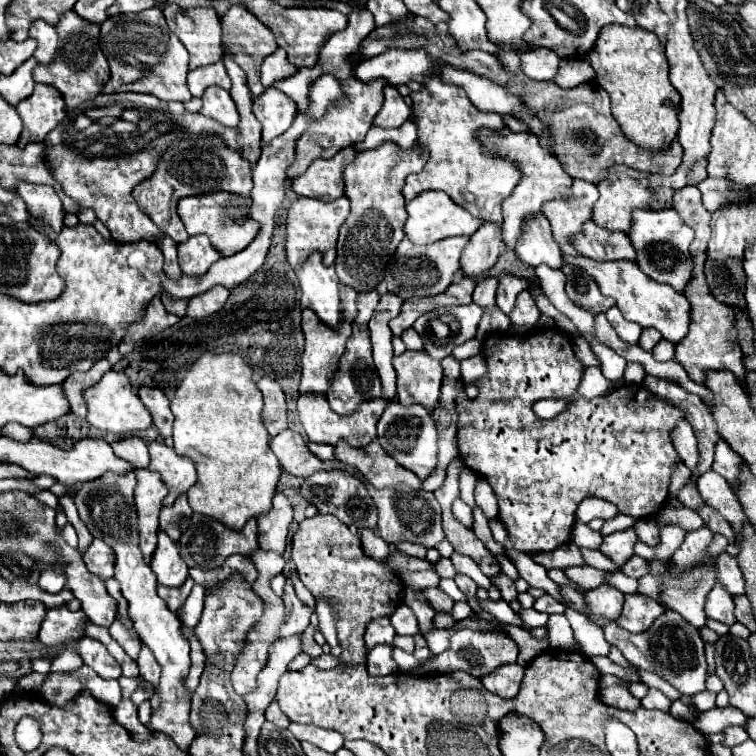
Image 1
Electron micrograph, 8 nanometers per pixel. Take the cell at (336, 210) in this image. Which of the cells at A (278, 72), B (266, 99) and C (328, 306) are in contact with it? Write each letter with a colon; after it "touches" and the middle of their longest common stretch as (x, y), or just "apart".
A: apart
B: apart
C: touches (322, 259)

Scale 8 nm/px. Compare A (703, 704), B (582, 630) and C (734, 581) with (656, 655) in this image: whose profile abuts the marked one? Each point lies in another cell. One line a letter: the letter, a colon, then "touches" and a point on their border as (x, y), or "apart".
A: touches (698, 693)
B: touches (605, 637)
C: apart

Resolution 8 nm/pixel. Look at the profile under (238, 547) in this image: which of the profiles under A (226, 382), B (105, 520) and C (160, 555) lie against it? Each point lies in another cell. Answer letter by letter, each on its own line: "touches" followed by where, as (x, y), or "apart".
A: touches (223, 523)
B: apart
C: touches (181, 556)

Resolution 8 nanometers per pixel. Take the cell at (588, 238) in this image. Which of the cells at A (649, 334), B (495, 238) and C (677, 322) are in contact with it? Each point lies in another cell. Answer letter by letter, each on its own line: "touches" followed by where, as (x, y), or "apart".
A: apart
B: apart
C: touches (607, 260)

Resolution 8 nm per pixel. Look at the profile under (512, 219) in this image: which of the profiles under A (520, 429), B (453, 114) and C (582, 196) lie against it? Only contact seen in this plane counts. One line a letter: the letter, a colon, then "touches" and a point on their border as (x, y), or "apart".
A: apart
B: touches (501, 157)
C: touches (559, 198)

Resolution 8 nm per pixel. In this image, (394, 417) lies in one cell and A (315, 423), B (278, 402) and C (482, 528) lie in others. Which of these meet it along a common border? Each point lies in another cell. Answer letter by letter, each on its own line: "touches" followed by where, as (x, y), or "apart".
A: touches (379, 419)
B: apart
C: apart

